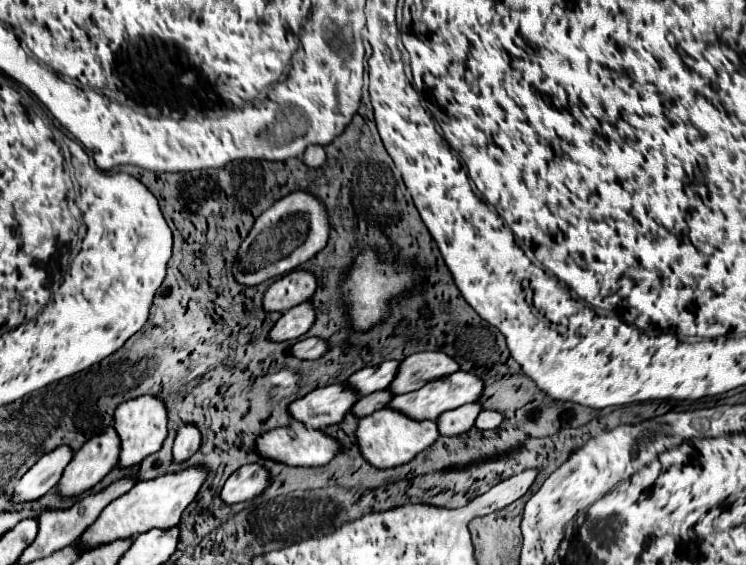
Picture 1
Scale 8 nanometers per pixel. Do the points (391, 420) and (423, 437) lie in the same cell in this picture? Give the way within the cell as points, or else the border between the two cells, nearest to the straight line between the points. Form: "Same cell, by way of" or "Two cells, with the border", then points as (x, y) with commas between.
Same cell, by way of (406, 435)

